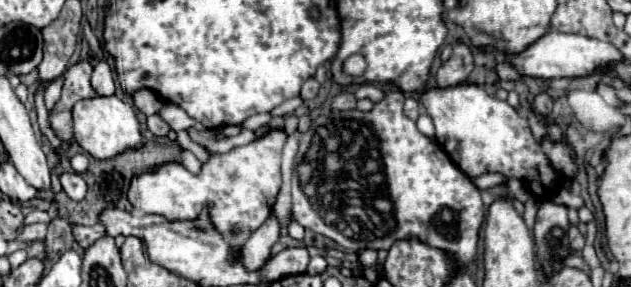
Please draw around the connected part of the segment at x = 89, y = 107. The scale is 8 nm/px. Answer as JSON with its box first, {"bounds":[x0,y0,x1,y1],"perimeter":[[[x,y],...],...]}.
{"bounds":[73,96,143,160],"perimeter":[[[97,96],[91,100],[81,100],[73,108],[75,140],[89,152],[95,160],[111,160],[125,150],[137,150],[143,146],[143,136],[139,130],[139,120],[131,104],[125,104],[117,96]]]}

